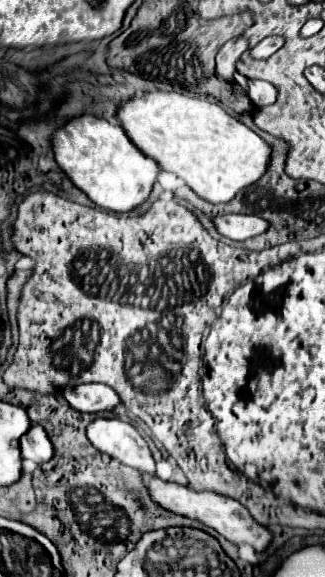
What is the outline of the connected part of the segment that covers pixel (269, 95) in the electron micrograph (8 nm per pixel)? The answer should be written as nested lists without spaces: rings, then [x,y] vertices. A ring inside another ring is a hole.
[[[250,80],[248,82],[248,98],[256,108],[268,106],[276,102],[276,88],[270,82],[264,80]]]

